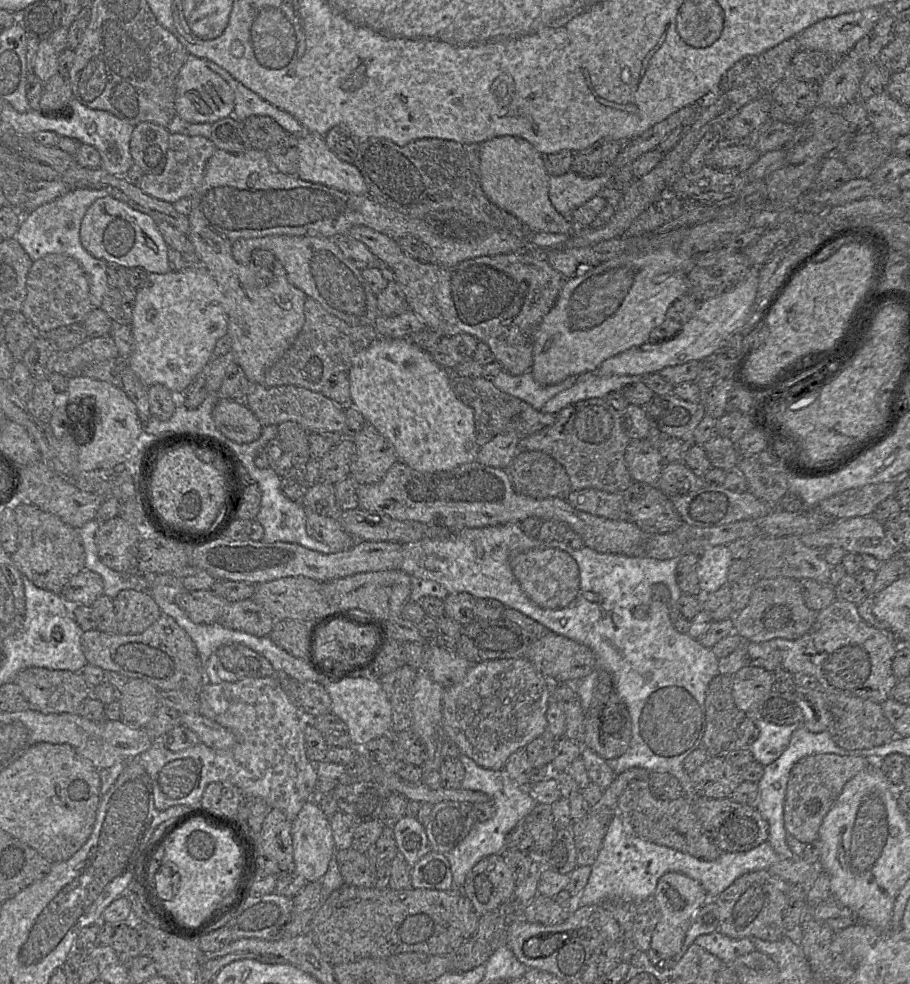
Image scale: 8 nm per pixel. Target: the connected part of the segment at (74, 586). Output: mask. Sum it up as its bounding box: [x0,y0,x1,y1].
[61,569,104,606]

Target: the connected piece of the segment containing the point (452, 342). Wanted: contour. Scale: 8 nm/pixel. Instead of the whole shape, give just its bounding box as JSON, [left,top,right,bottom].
[427,334,478,370]

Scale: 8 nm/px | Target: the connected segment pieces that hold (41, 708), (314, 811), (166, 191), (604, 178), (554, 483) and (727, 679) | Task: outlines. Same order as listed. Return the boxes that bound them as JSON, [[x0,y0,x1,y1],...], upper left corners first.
[[14,667,92,714],[292,800,336,882],[139,133,216,204],[549,169,612,221],[507,451,572,498],[701,674,747,757]]

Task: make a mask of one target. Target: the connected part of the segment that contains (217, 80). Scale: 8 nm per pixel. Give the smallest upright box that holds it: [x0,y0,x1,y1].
[175,53,234,123]

